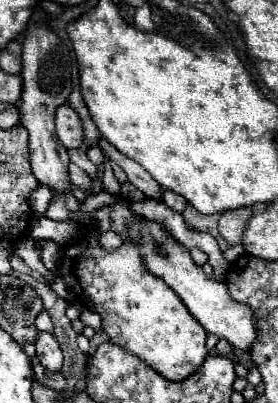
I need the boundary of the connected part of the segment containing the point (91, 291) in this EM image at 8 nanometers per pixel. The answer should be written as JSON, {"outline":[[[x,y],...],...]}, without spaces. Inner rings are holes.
{"outline":[[[58,194],[52,198],[46,210],[50,220],[74,220],[82,226],[88,224],[88,244],[80,242],[66,248],[66,256],[60,266],[60,278],[88,310],[102,316],[102,330],[114,344],[144,360],[166,380],[186,380],[208,356],[208,334],[202,324],[198,324],[198,320],[186,312],[186,306],[182,300],[178,300],[178,294],[146,270],[138,252],[138,244],[134,244],[128,236],[128,226],[140,216],[134,214],[124,202],[104,206],[92,214],[82,214],[78,208],[80,202],[72,194]],[[98,230],[116,232],[124,244],[114,252],[106,252],[96,240],[94,232]]]}

